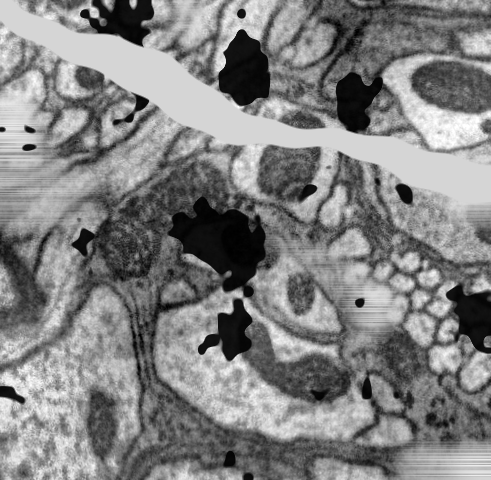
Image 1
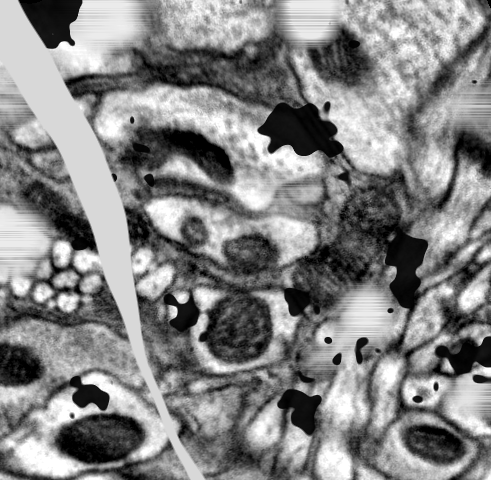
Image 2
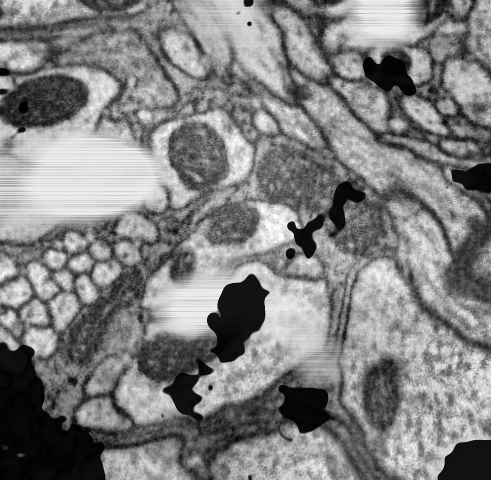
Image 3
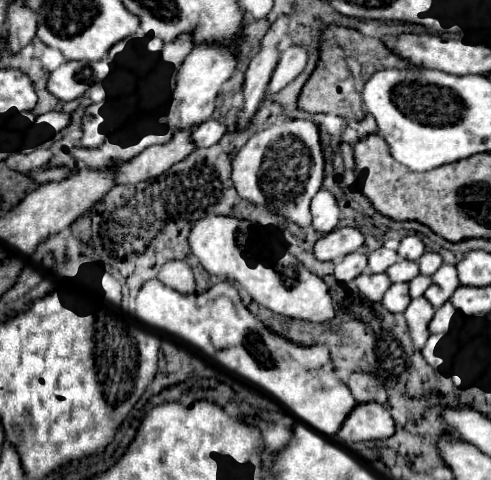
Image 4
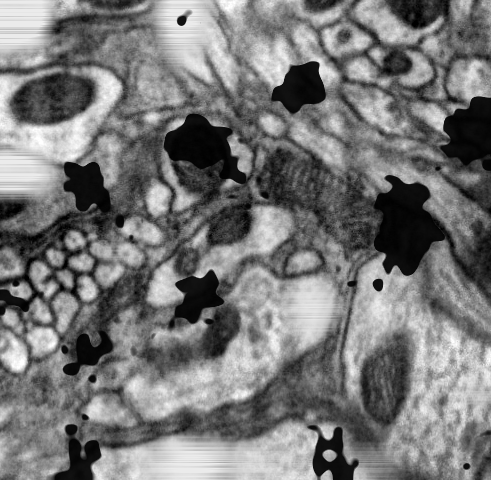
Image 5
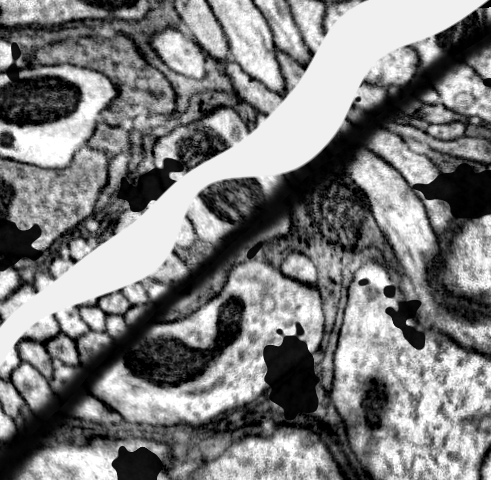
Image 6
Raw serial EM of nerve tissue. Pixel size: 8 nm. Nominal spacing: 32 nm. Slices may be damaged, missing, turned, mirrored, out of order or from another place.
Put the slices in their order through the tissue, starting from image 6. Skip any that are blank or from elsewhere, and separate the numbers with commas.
6, 1, 3, 2, 5, 4

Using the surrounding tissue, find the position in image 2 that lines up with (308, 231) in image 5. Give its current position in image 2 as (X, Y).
(323, 221)

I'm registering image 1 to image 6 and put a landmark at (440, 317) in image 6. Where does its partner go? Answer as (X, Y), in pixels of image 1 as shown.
(41, 337)

